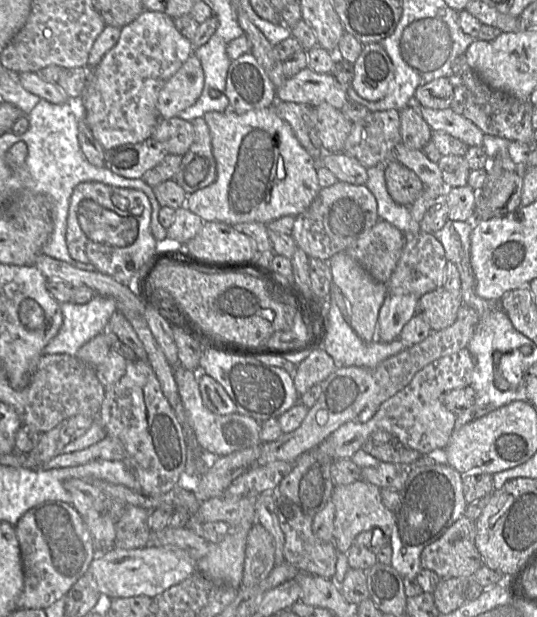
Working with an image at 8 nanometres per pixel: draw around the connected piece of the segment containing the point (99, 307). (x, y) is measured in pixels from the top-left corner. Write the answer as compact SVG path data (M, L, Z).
M95 295L86 304L62 303L61 311L62 326L58 334L45 346L44 354L75 356L84 344L107 330L117 306L113 298Z

